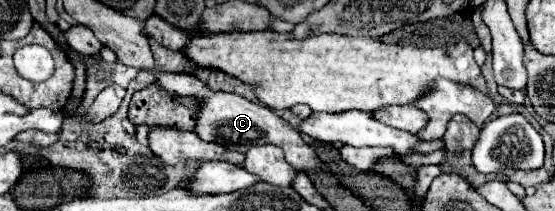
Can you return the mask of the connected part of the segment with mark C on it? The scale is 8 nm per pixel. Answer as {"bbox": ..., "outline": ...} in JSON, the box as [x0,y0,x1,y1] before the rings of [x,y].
{"bbox":[156,72,326,174],"outline":[[[162,72],[156,76],[156,82],[160,82],[160,86],[164,90],[168,90],[170,94],[196,96],[200,100],[200,116],[198,116],[194,132],[202,140],[216,140],[218,144],[224,144],[226,148],[232,148],[236,152],[248,152],[252,146],[260,146],[260,144],[276,144],[284,150],[286,162],[292,168],[306,172],[306,174],[326,170],[326,164],[318,158],[316,150],[302,140],[302,134],[296,128],[292,128],[290,124],[286,124],[286,120],[282,116],[278,116],[270,108],[262,106],[260,102],[250,102],[238,94],[212,92],[198,78],[194,78],[190,74]]]}

